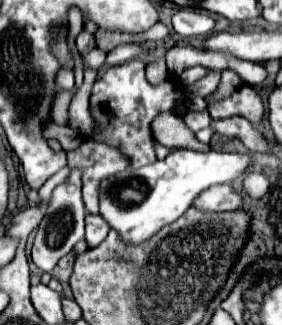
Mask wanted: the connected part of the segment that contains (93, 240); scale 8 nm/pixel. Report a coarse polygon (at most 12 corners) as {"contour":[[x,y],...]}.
{"contour":[[86,215],[86,243],[96,247],[108,235],[100,215]]}

